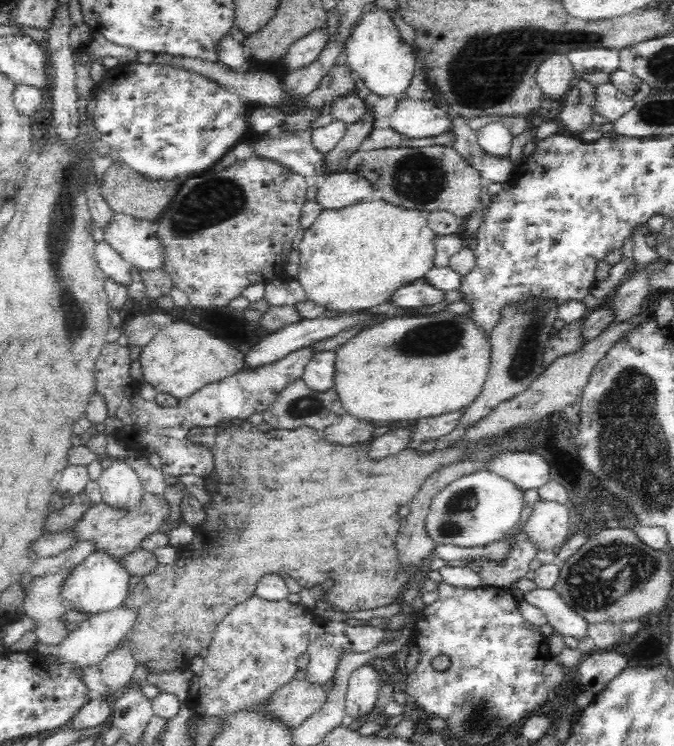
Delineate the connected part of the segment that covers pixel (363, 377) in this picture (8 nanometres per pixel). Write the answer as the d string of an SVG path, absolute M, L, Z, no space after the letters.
M442 310L434 316L390 318L360 332L336 352L336 390L340 394L342 404L362 420L420 422L422 418L462 412L464 408L474 404L490 376L490 366L492 334L490 330L482 328L478 320L472 318L472 312L454 314L450 310Z

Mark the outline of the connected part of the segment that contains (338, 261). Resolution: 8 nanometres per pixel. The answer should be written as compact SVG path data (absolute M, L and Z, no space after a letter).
M380 196L350 208L324 208L298 244L298 282L310 302L326 310L354 314L386 304L394 290L422 280L432 270L436 234L428 226L428 212L392 204Z

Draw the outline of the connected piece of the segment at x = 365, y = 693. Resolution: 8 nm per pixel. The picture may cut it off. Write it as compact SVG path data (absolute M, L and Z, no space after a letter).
M372 664L360 666L352 672L350 676L350 686L348 686L348 700L346 700L346 716L352 716L354 720L370 714L376 706L378 700L378 690L382 688L382 678L378 668Z

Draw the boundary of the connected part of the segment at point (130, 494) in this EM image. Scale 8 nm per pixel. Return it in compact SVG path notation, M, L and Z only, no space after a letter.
M116 458L106 470L102 470L98 484L102 502L110 506L134 506L144 490L138 472L126 460Z

